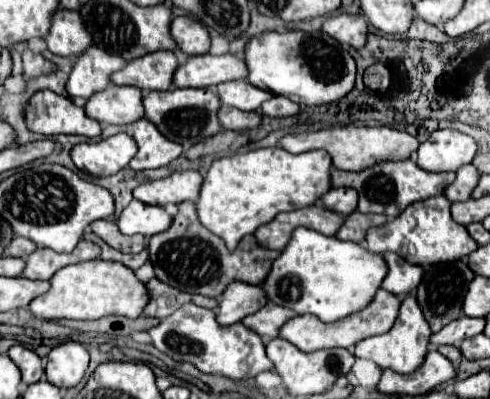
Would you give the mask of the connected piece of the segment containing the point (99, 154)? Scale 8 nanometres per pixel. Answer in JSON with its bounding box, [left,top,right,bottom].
[71,132,137,176]

